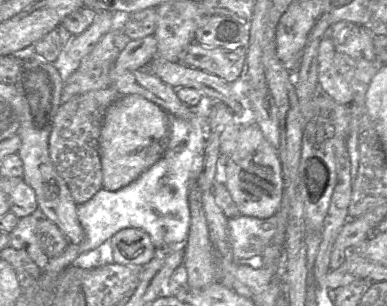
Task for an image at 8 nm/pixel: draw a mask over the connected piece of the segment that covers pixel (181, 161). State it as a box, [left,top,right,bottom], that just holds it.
[41,97,212,273]

